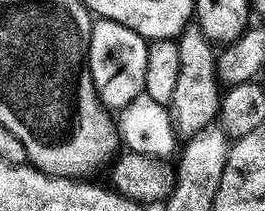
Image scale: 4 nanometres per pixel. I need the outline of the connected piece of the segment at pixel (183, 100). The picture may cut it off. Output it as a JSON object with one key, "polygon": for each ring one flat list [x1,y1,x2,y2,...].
{"polygon":[[197,24,186,25,176,41,180,48,180,72,176,75,176,89,168,109,177,131,189,136,209,125,217,115,220,100,218,54,215,43]]}

